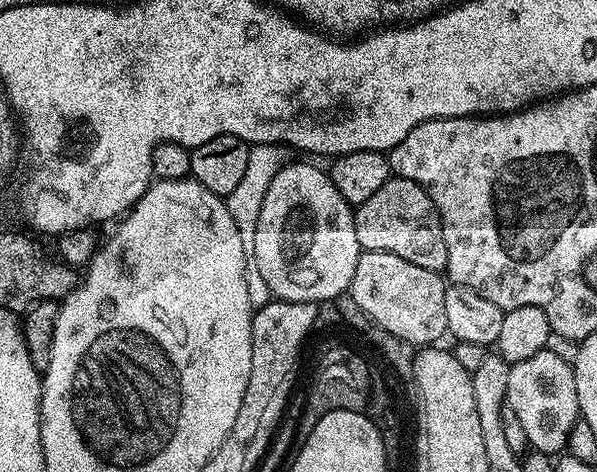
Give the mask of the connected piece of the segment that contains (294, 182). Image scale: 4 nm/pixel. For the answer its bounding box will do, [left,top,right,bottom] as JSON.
[255,161,362,305]

